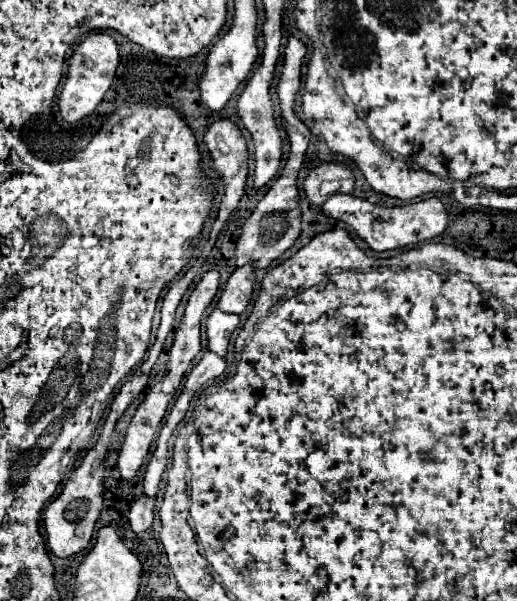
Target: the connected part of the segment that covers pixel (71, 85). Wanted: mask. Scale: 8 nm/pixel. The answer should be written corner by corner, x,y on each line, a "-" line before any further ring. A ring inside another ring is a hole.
93,32
89,34
71,54
69,66
67,66
67,78
59,94
59,112
67,122
79,122
81,118
89,116
97,104
103,100
105,92
111,86
111,80
115,76
115,68
119,64
117,44
115,40
105,32

